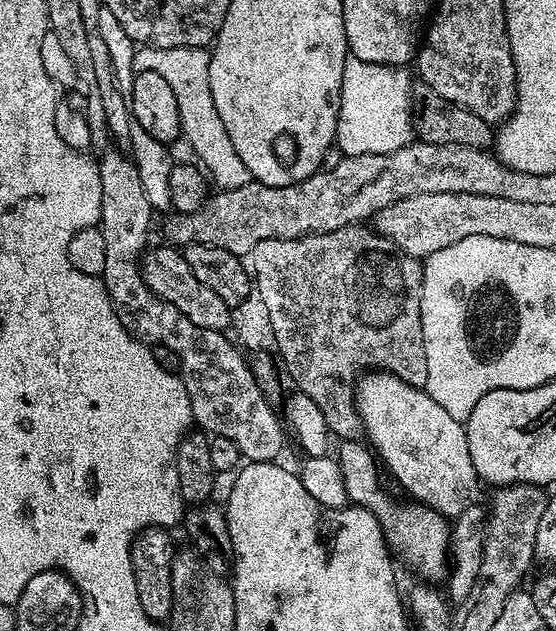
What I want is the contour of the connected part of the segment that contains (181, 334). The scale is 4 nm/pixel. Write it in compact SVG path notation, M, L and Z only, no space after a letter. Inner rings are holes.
M110 148L101 155L97 161L98 171L100 172L100 192L102 193L102 221L100 229L104 236L105 259L104 268L100 275L102 283L106 285L106 291L110 297L112 308L124 324L126 331L133 338L139 338L140 341L149 344L151 347L158 345L167 345L176 352L181 362L180 377L186 391L190 397L190 413L193 421L198 422L207 435L227 438L232 440L232 444L242 442L242 422L250 422L250 406L262 406L272 404L271 399L263 394L262 389L258 387L258 382L254 379L254 372L251 363L242 359L243 351L239 349L233 341L229 342L222 332L205 330L192 324L192 321L172 304L166 303L148 284L144 284L142 279L142 256L148 249L146 237L150 234L150 215L152 209L148 200L148 192L145 191L144 184L141 182L141 172L135 159L124 154L121 149Z

